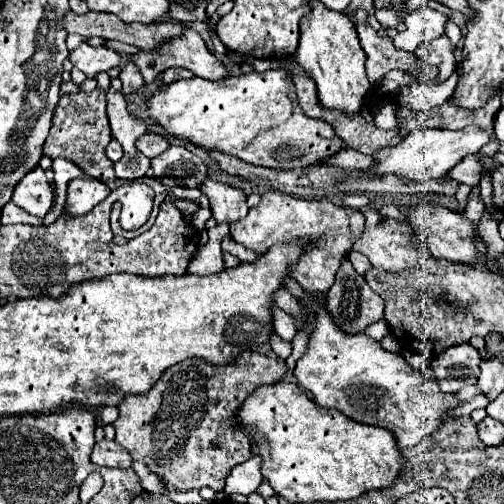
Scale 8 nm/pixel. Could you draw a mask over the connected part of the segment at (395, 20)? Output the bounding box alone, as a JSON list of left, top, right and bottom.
[375,10,399,28]

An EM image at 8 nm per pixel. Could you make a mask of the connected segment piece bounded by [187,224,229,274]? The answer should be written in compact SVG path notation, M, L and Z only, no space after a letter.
M217 224L207 234L209 234L209 242L205 246L199 246L197 254L189 262L187 272L191 274L219 274L225 270L221 240L229 236L229 224Z

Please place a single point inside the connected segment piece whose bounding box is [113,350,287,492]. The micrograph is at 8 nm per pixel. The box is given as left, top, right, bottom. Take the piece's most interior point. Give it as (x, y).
(188, 442)

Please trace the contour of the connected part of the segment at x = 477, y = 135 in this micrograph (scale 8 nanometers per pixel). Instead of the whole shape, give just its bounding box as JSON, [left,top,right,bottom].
[367,124,491,182]

